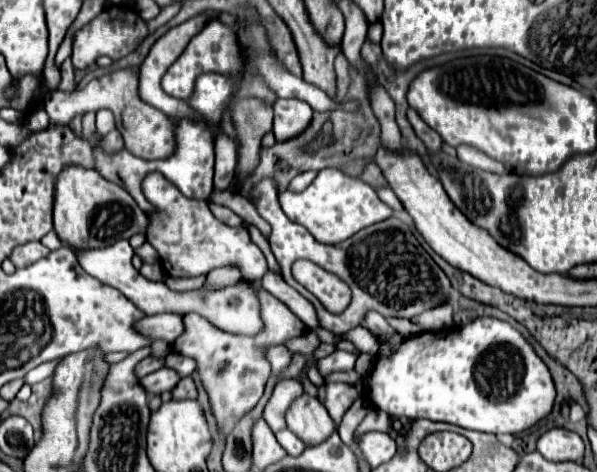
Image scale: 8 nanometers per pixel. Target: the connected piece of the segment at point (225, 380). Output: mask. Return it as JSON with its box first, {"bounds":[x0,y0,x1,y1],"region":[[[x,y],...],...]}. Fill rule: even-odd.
{"bounds":[172,286,304,426],"region":[[[256,286],[256,296],[260,300],[260,306],[282,306],[280,312],[266,312],[264,328],[256,336],[236,336],[228,334],[208,320],[204,320],[200,314],[186,314],[184,326],[186,332],[172,344],[172,348],[178,354],[192,356],[198,362],[198,372],[204,382],[204,388],[210,396],[212,412],[220,426],[224,426],[224,420],[228,416],[242,418],[248,414],[260,400],[264,384],[270,376],[270,364],[262,356],[262,348],[270,344],[282,344],[294,336],[300,336],[304,332],[304,322],[290,312],[286,304],[282,304],[278,298],[274,298],[270,292],[266,292],[262,286]],[[204,344],[204,346],[202,346]]]}

